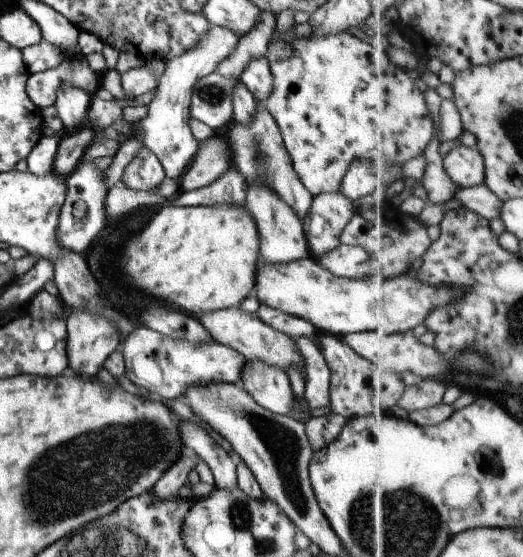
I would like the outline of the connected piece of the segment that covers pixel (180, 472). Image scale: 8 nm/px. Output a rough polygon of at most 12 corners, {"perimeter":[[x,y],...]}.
{"perimeter":[[179,456],[159,477],[151,494],[158,500],[178,497],[197,464]]}

